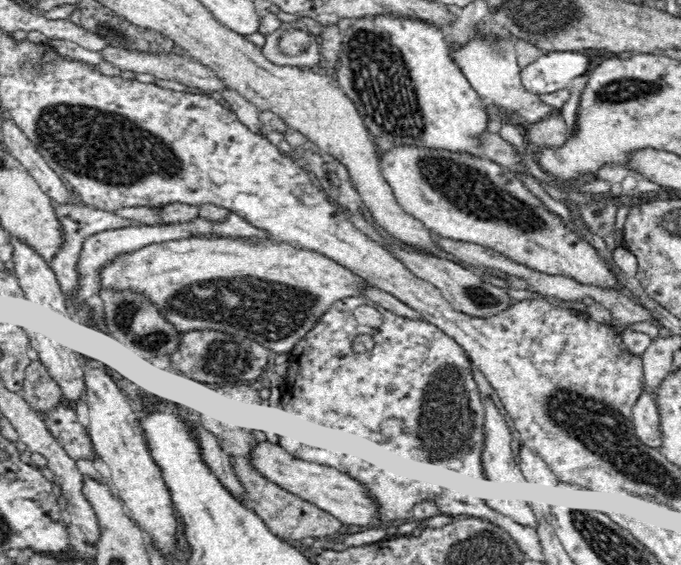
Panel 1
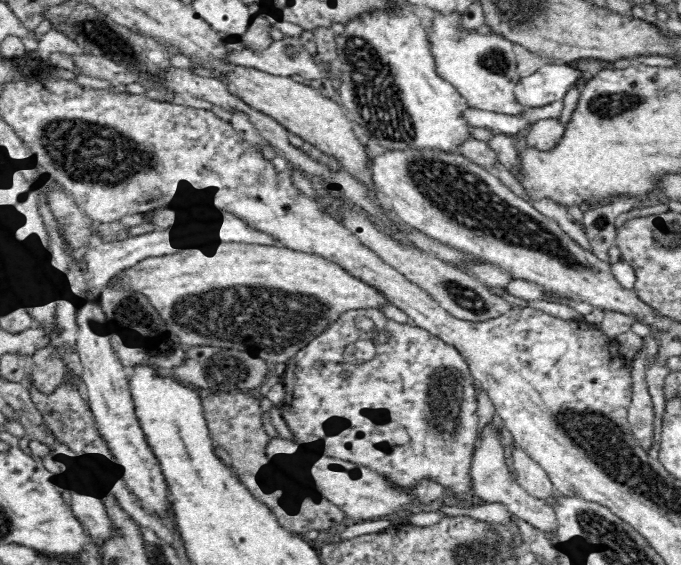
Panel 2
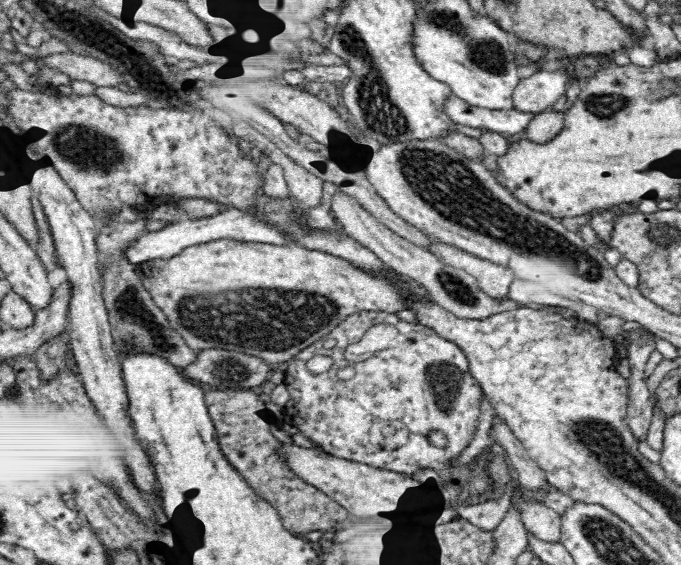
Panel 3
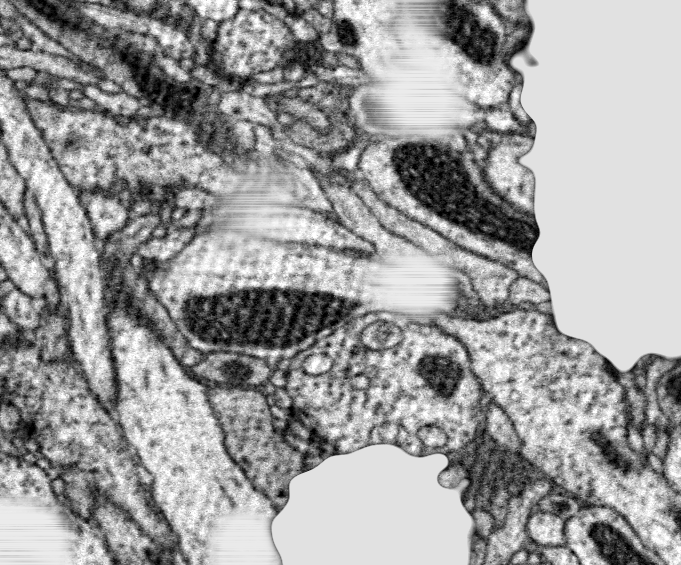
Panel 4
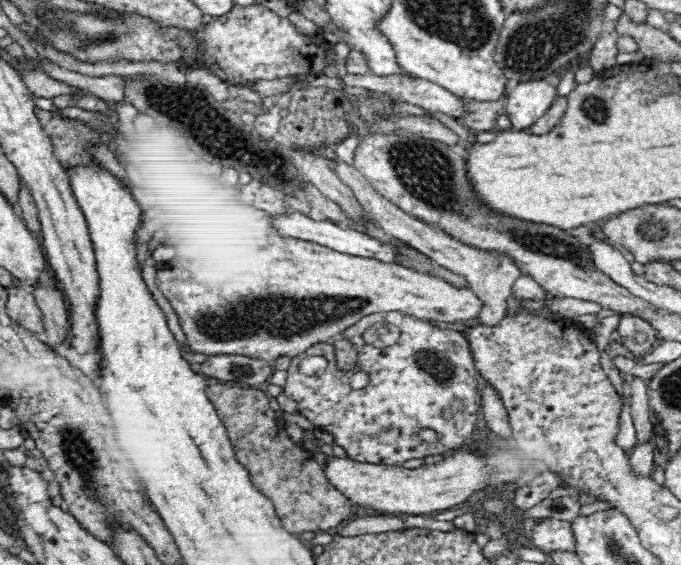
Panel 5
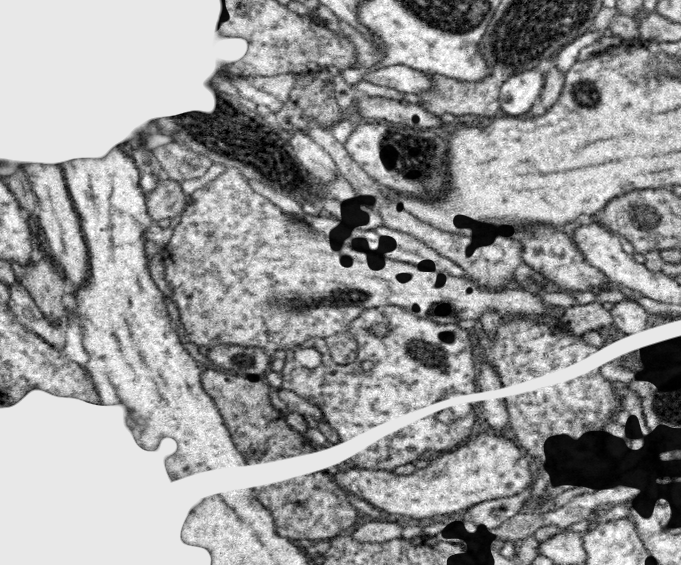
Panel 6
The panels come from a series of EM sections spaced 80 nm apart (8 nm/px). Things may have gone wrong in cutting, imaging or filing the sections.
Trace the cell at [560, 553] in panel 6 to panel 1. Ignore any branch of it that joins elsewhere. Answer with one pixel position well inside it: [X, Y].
[504, 476]

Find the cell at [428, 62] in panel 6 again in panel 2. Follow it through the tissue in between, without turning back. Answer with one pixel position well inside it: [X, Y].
[482, 66]

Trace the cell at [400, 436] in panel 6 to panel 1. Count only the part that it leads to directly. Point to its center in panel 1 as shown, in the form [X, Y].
[337, 397]

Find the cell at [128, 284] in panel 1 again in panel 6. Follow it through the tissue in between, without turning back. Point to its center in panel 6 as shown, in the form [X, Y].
[244, 273]

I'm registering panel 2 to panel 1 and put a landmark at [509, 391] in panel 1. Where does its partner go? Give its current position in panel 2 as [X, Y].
[507, 399]

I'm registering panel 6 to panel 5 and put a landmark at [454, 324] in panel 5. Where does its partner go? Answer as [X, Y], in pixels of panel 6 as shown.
[453, 322]

